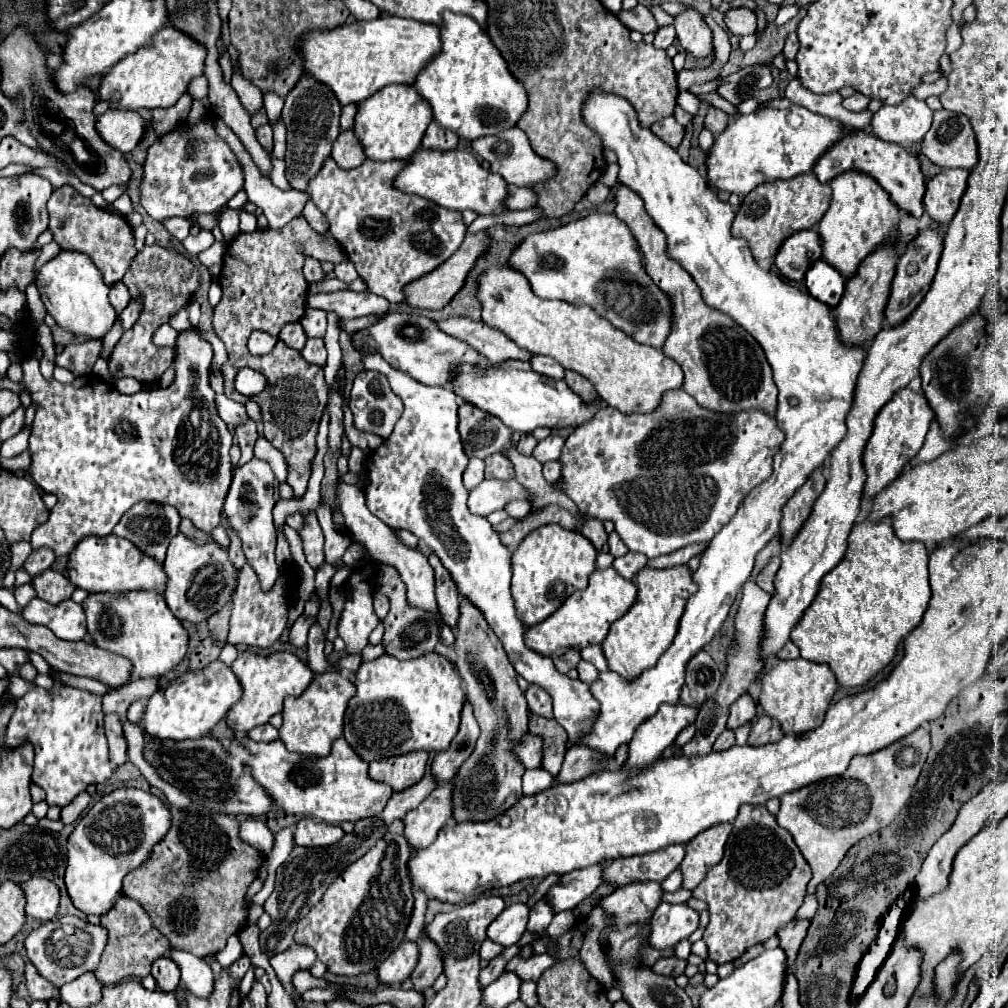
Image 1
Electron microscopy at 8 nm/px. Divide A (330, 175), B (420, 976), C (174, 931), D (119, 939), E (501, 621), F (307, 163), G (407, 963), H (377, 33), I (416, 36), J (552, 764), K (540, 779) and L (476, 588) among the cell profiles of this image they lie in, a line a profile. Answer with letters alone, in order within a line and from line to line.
A
B
C
D
E L
F
G
H I
J
K

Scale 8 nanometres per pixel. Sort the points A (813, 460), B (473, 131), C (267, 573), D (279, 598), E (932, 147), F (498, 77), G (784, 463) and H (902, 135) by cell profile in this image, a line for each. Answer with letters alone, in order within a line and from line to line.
A G
B F
C
D
E
H

